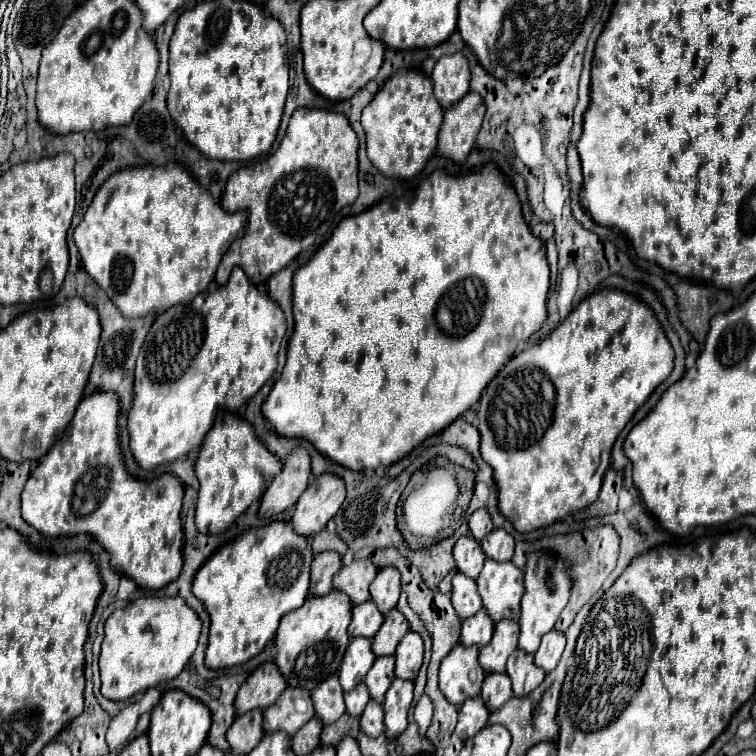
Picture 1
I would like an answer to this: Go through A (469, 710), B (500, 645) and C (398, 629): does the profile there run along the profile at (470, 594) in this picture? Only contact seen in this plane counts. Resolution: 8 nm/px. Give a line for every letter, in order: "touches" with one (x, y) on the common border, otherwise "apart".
A: apart
B: apart
C: apart

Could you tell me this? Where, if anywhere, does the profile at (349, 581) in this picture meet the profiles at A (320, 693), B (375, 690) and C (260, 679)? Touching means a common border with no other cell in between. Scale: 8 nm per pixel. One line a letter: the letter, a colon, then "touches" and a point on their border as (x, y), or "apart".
A: apart
B: apart
C: apart

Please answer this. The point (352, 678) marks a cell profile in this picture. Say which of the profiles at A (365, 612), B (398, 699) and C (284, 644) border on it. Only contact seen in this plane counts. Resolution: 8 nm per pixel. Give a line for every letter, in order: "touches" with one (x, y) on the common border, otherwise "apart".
A: touches (360, 636)
B: apart
C: touches (343, 655)

